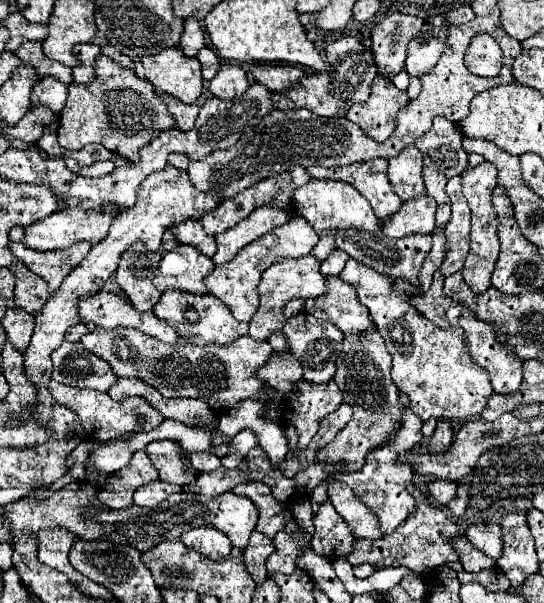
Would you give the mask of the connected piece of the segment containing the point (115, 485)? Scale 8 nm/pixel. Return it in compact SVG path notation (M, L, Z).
M136 451L132 463L124 467L124 471L116 471L108 475L106 483L100 487L100 501L112 509L124 509L132 505L132 495L138 487L156 481L158 471L150 463L144 451Z

